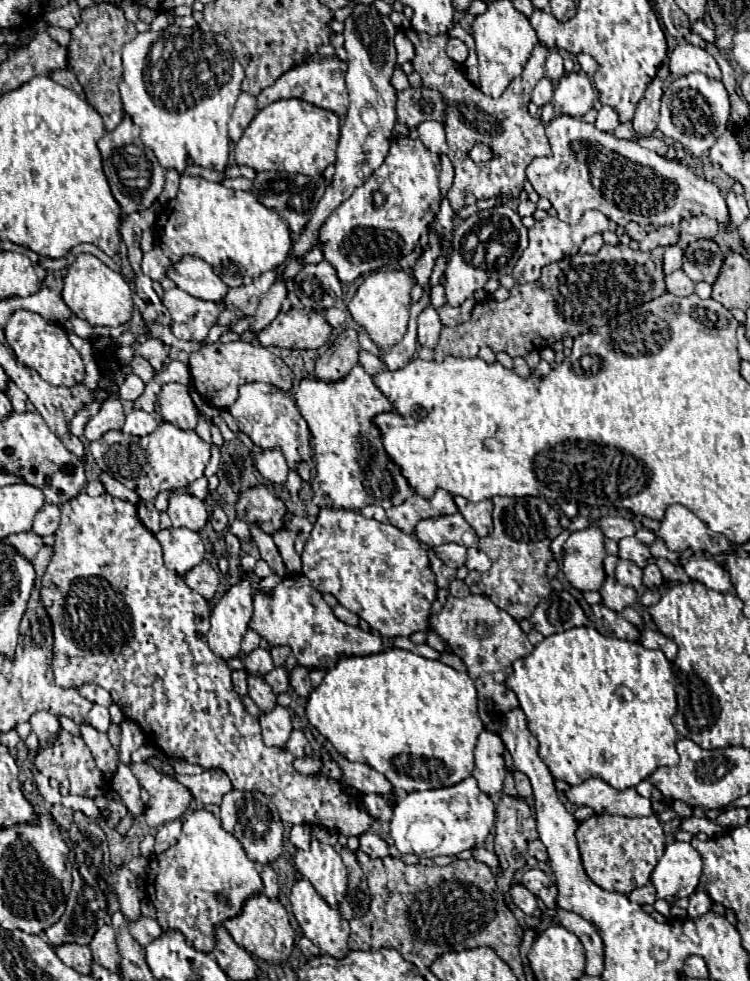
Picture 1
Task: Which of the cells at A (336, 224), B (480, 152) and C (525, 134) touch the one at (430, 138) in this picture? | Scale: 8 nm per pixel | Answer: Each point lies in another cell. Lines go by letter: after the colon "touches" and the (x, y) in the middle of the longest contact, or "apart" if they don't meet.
A: touches (428, 148)
B: apart
C: touches (445, 138)

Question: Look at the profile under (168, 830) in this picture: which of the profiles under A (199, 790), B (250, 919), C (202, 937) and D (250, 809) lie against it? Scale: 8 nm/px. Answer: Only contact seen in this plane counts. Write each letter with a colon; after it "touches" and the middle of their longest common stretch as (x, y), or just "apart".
A: apart
B: apart
C: touches (176, 843)
D: apart

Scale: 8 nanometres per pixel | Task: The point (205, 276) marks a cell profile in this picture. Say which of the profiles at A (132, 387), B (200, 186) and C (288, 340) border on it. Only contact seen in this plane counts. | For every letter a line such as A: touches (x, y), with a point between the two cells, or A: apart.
A: apart
B: touches (208, 264)
C: apart

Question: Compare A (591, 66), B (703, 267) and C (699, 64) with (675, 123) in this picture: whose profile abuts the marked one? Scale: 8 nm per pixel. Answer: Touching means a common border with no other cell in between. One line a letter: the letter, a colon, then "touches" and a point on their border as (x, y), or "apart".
A: apart
B: apart
C: touches (698, 72)

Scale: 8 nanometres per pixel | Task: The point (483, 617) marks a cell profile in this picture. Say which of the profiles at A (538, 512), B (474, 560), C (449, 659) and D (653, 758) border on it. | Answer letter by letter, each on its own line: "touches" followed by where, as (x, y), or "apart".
A: touches (501, 608)
B: apart
C: touches (462, 660)
D: touches (510, 674)

